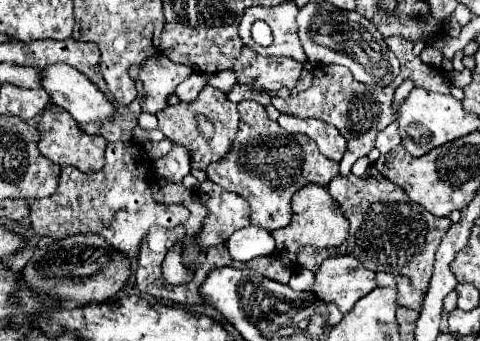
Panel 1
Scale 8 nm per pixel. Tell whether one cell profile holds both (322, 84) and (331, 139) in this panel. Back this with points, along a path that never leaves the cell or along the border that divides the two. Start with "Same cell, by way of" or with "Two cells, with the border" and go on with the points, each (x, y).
Two cells, with the border (281, 114), (296, 115), (301, 119), (318, 119), (334, 125), (347, 142), (345, 154), (340, 162)

